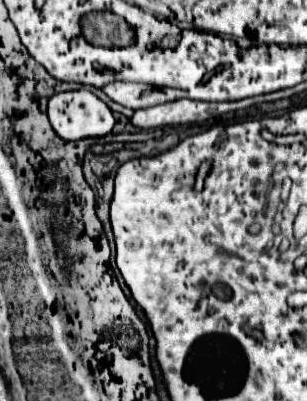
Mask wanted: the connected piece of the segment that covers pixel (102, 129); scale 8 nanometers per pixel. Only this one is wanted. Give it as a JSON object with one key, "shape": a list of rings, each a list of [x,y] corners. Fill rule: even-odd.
{"shape":[[[84,89],[56,93],[48,101],[48,117],[50,117],[52,129],[64,141],[80,141],[80,139],[88,139],[88,137],[104,137],[116,125],[116,119],[112,115],[110,107],[104,101],[100,101],[94,93],[84,91]]]}

